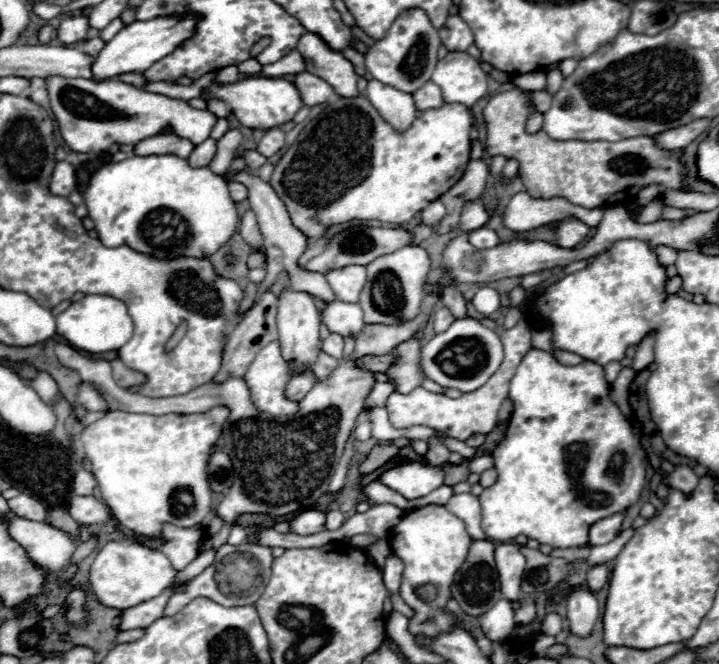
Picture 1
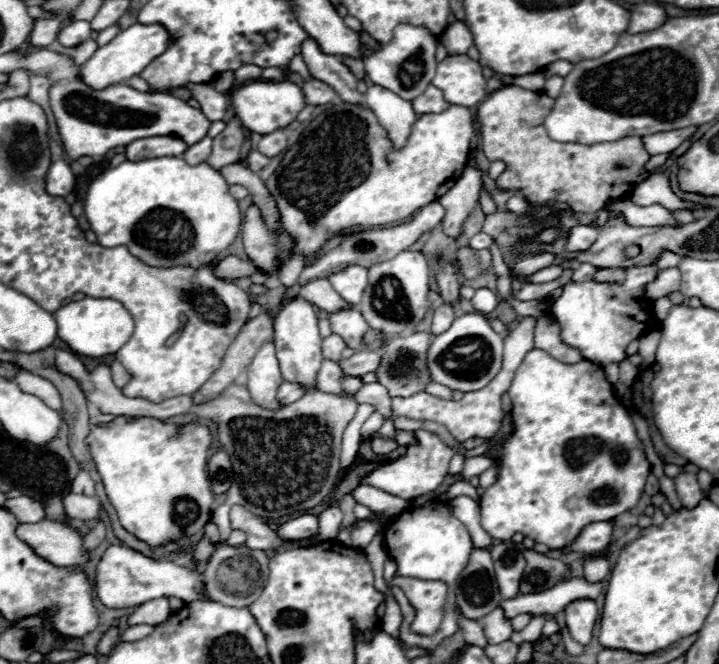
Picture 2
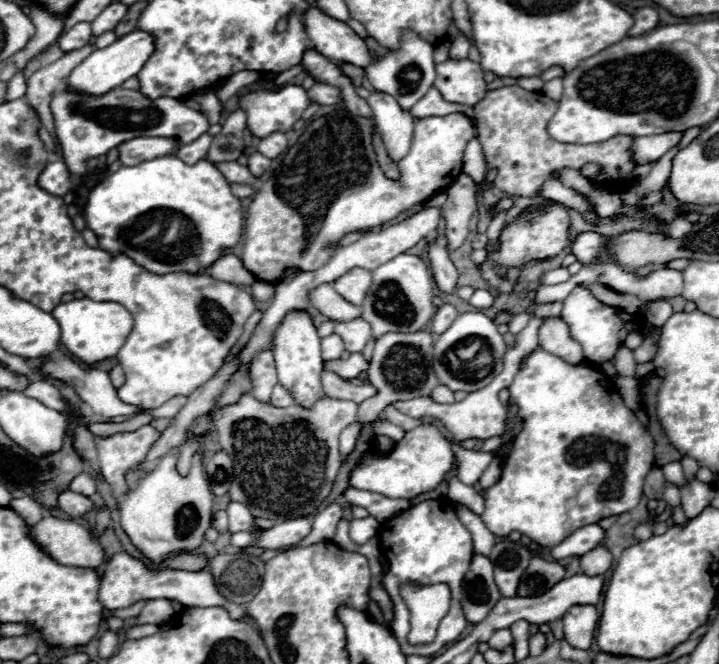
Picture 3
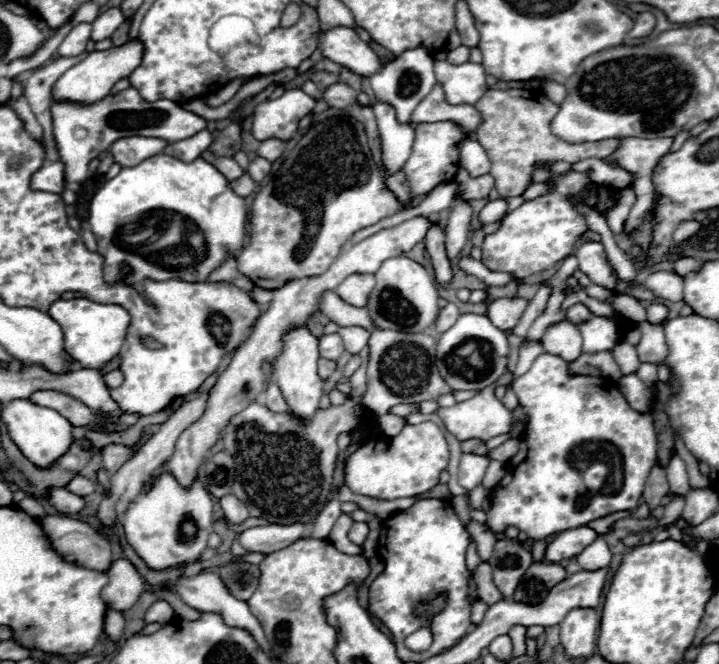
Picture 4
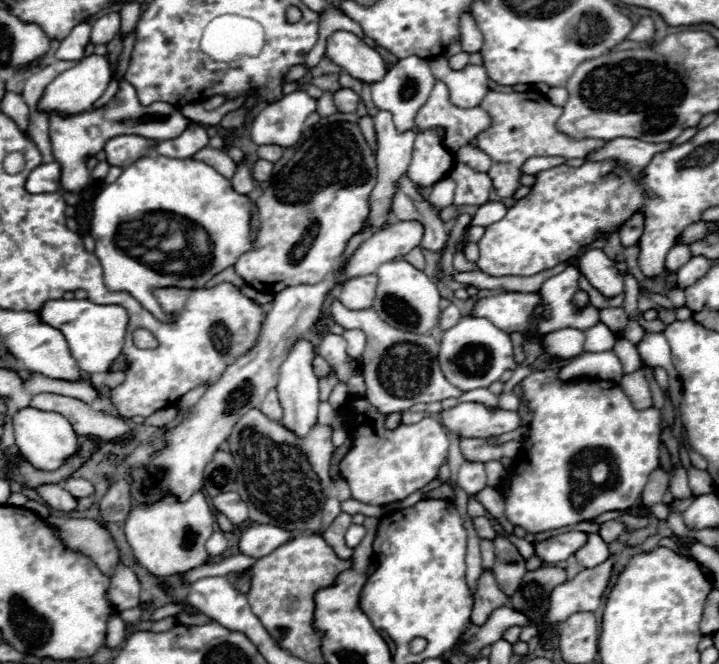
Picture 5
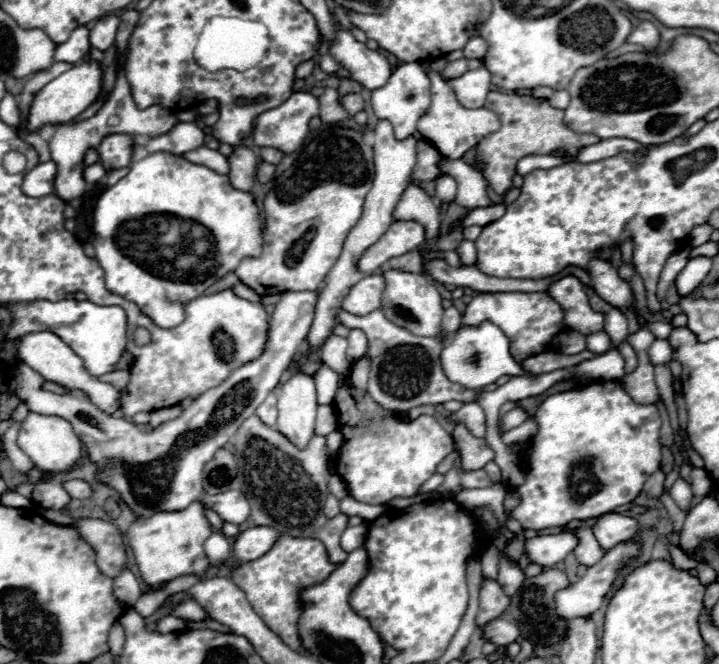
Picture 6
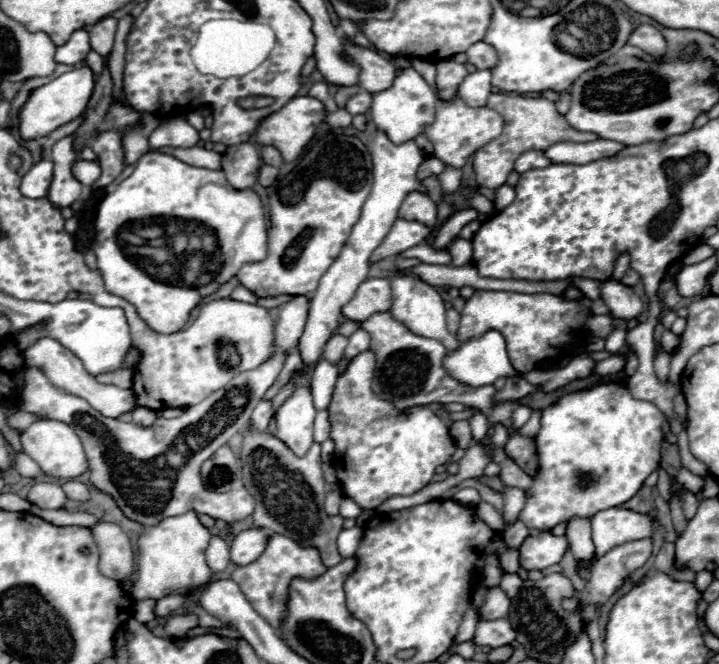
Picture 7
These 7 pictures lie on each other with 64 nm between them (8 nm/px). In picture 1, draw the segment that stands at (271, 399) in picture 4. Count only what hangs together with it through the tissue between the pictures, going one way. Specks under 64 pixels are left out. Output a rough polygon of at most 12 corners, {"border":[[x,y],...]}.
{"border":[[312,370],[296,374],[286,388],[290,400],[302,400],[318,382]]}

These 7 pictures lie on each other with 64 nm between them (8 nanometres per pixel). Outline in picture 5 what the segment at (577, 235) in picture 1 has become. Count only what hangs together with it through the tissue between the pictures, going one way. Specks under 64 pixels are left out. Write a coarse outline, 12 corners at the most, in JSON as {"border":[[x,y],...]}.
{"border":[[586,246],[580,272],[604,296],[624,292],[622,276],[602,248]]}

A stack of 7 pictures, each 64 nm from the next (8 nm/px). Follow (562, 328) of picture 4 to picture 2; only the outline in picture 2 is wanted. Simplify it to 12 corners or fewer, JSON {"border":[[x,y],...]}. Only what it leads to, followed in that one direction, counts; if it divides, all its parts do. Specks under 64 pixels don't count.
{"border":[[550,316],[536,320],[534,346],[564,364],[582,360]]}

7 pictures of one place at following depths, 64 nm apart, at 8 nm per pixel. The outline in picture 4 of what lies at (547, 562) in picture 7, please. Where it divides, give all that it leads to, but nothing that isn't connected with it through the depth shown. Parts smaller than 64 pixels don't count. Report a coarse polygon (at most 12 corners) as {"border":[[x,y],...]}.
{"border":[[588,526],[556,536],[546,560],[560,562],[578,556],[598,538]]}

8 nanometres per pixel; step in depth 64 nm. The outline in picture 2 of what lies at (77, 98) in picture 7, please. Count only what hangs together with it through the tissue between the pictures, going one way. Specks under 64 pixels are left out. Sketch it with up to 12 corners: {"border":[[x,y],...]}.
{"border":[[162,24],[122,30],[82,66],[96,90],[126,82],[164,54]]}

